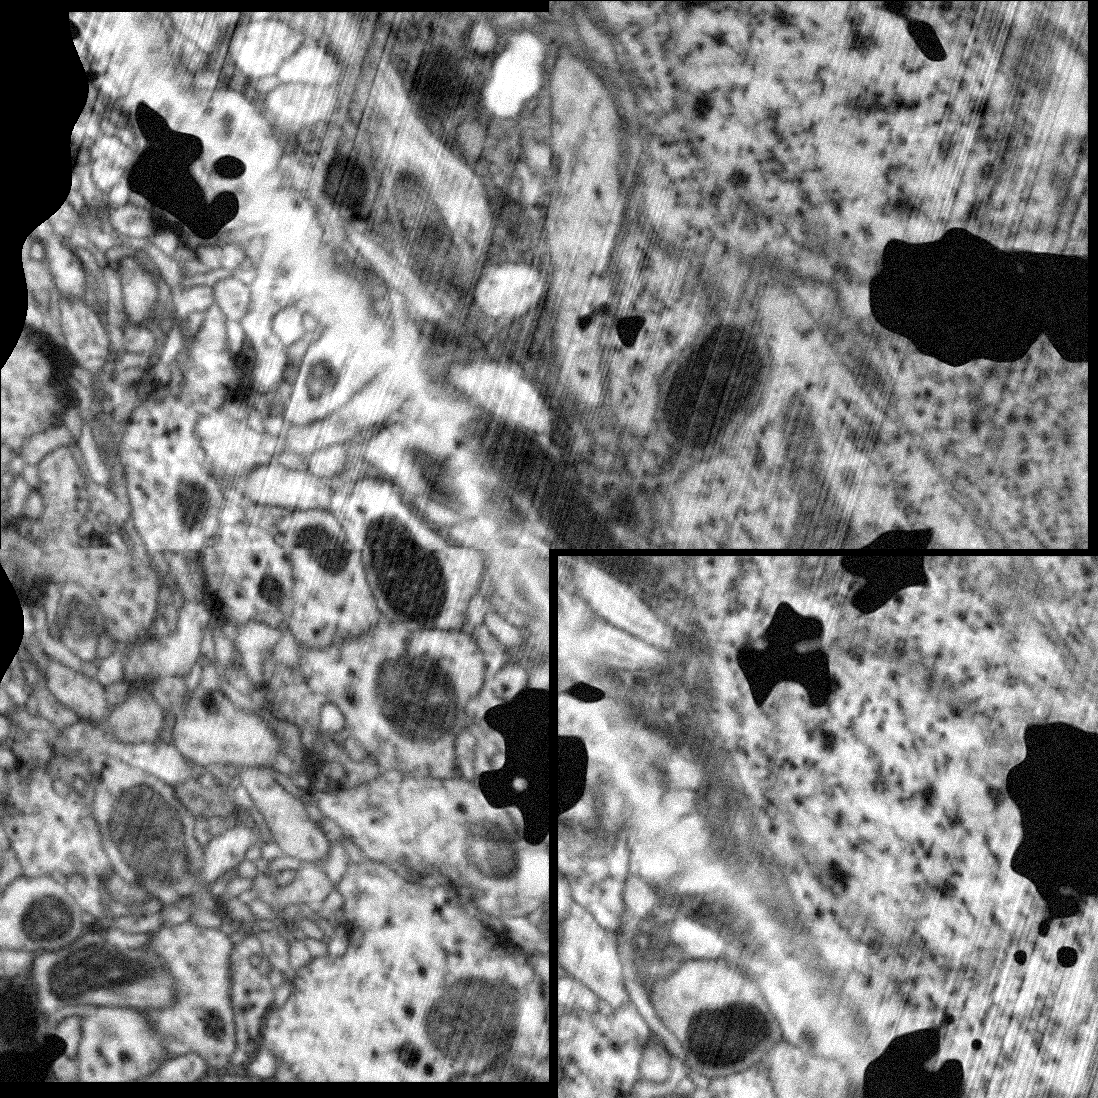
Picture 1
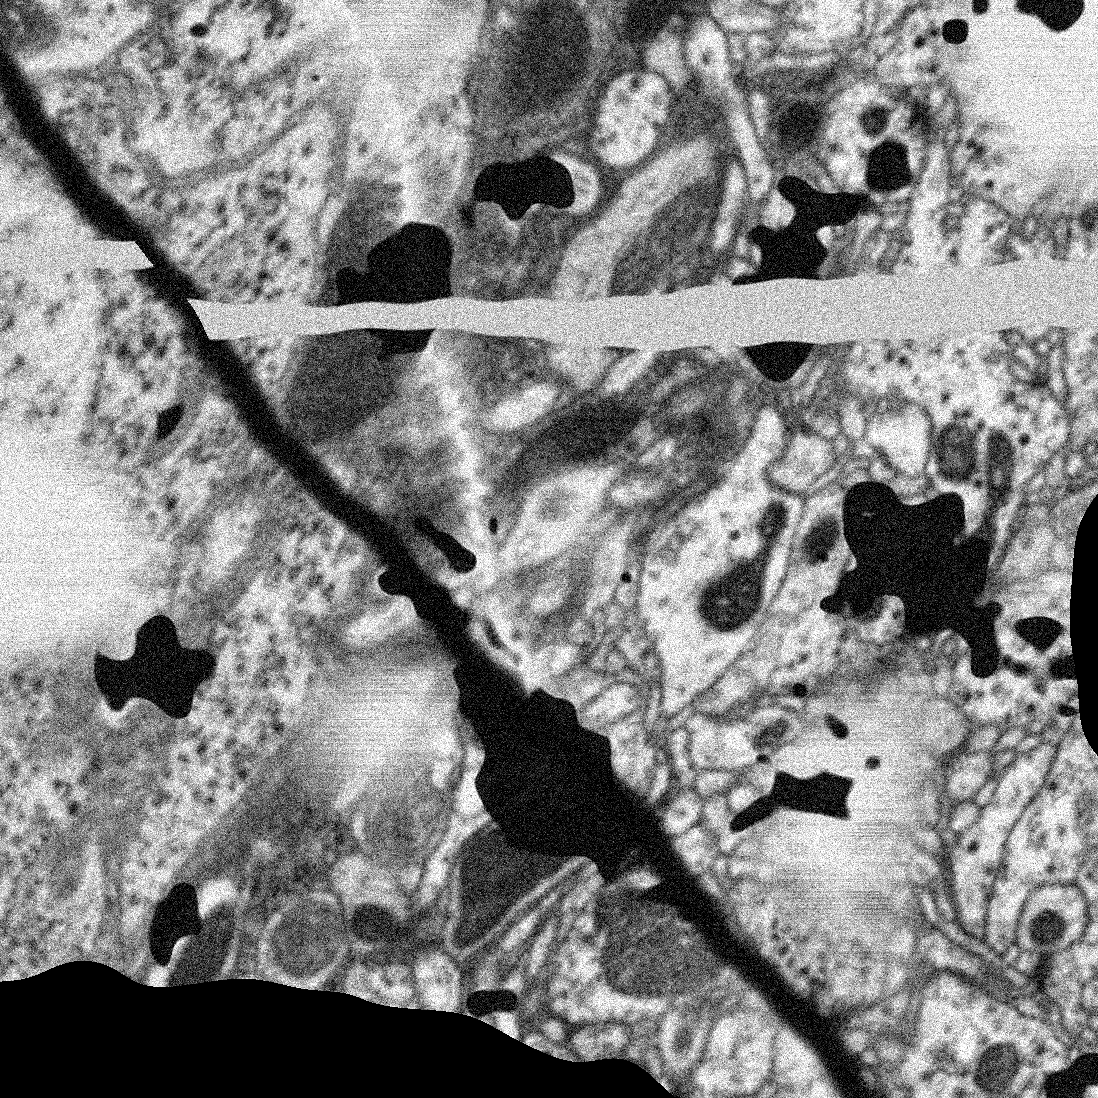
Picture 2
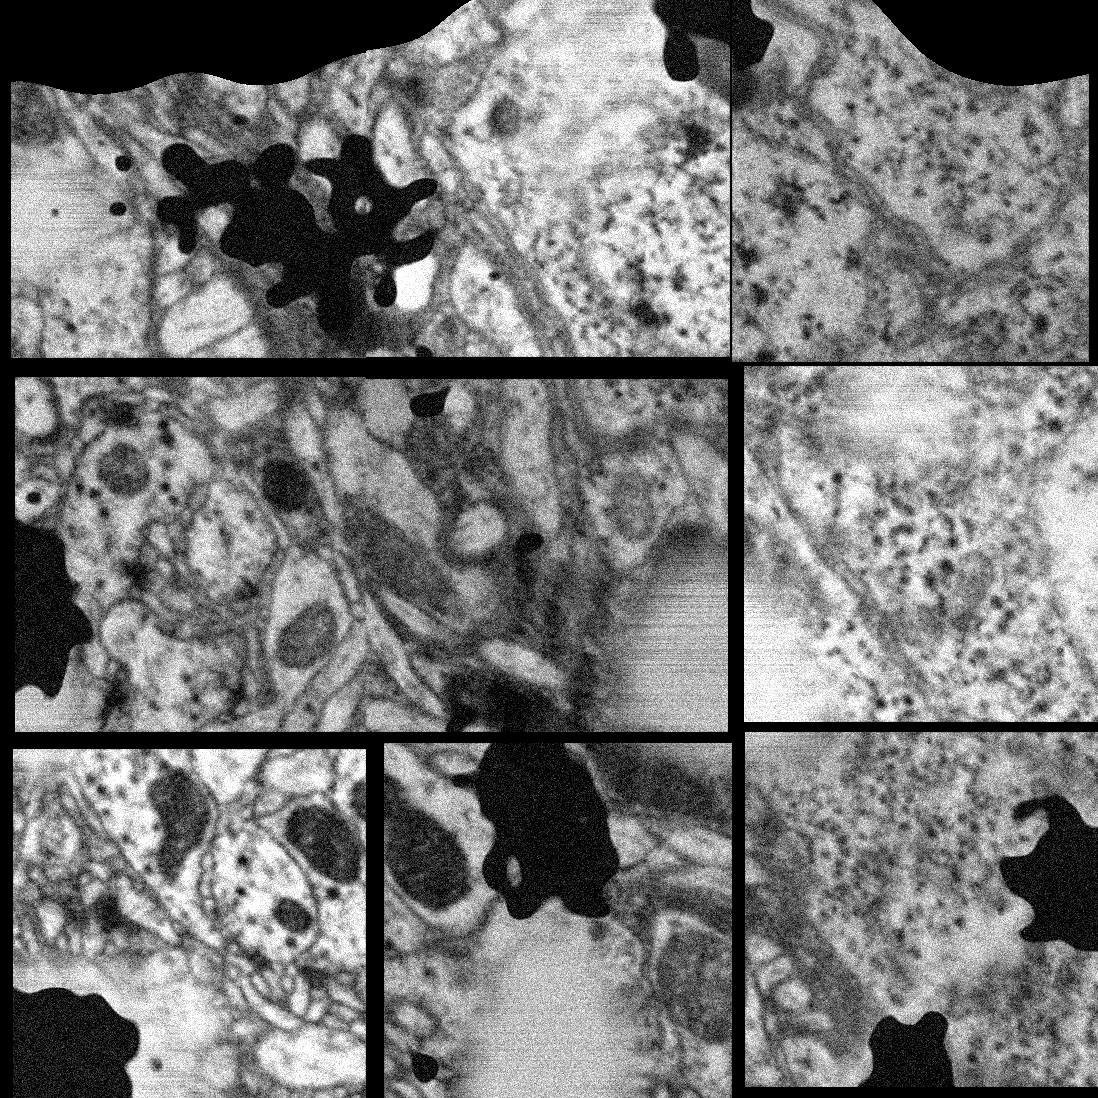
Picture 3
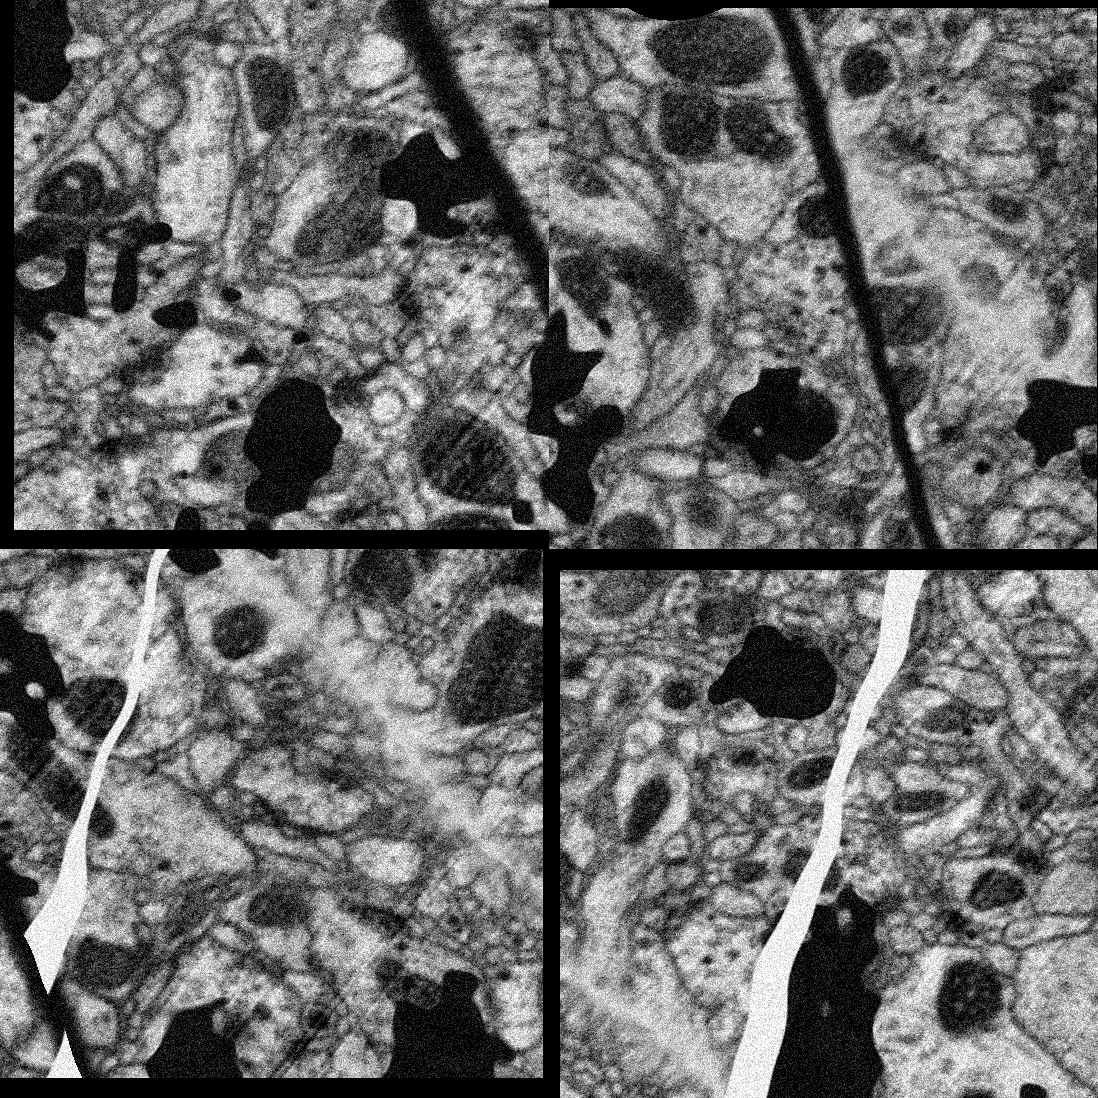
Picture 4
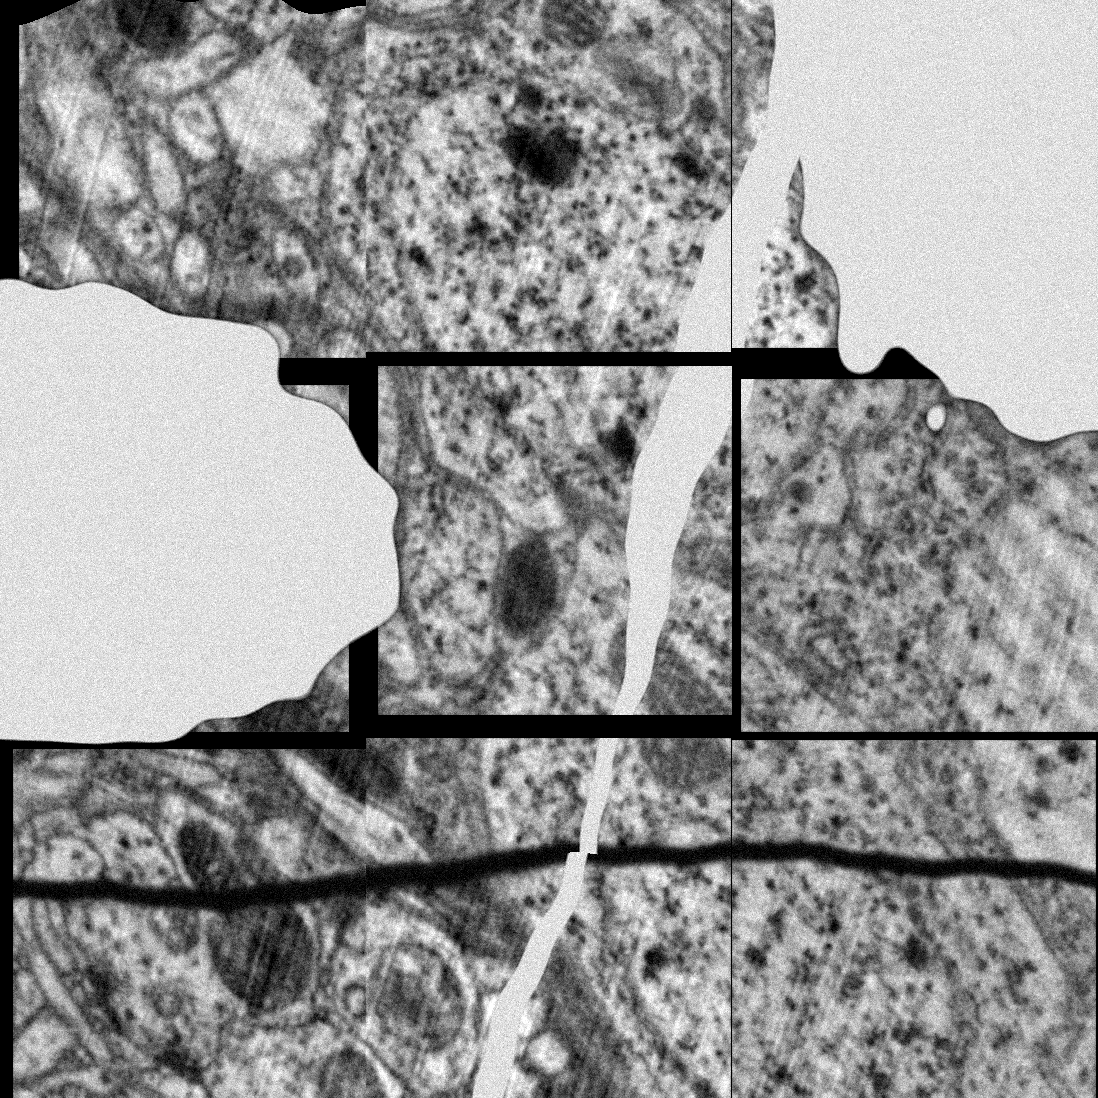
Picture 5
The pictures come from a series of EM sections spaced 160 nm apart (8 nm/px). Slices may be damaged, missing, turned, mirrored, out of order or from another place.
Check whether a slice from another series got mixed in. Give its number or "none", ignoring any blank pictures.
4

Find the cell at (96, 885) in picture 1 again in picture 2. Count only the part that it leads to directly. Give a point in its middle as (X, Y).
(1049, 842)

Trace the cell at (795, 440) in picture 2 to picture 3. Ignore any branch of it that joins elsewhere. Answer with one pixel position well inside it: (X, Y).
(309, 770)

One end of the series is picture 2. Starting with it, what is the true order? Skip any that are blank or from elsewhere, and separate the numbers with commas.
2, 3, 1, 5

